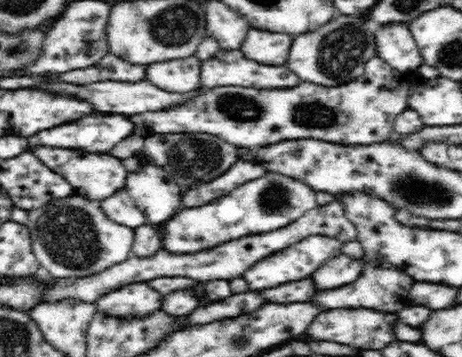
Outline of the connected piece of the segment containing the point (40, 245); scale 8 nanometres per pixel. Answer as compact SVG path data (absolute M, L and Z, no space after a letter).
M68 196L66 200L53 199L42 208L30 209L26 226L32 234L32 248L38 260L46 260L42 266L54 278L84 278L102 272L114 264L120 264L130 254L134 230L112 222L100 210L100 202L80 196Z

